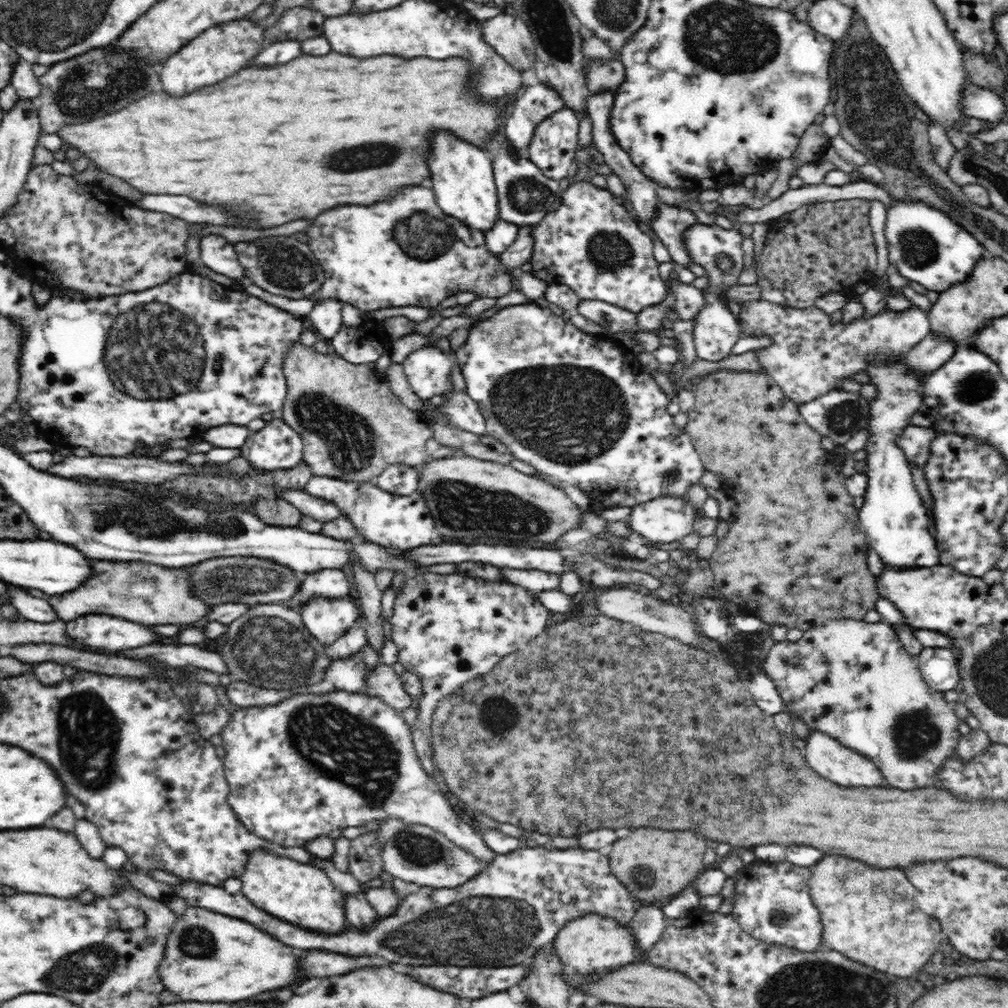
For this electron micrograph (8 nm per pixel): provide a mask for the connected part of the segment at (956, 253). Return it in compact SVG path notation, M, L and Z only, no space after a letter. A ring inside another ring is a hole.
M893 198L887 210L885 236L889 262L900 274L939 293L966 281L975 269L976 262L987 255L985 247L944 211L914 199Z

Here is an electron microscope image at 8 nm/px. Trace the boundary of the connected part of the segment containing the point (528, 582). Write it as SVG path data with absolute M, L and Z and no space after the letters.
M499 569L504 582L518 585L534 594L542 591L560 591L560 575L546 574L536 570Z

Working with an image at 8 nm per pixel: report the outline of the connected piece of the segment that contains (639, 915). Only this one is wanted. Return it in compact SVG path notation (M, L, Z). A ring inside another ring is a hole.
M647 903L641 905L629 924L637 946L644 948L644 950L652 948L661 937L666 921L660 904Z

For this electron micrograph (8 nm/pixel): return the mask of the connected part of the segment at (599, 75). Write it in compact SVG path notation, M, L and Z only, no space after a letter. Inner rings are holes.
M592 61L591 64L584 65L586 73L587 88L591 93L606 91L607 89L616 94L620 84L625 82L624 66L621 61Z

